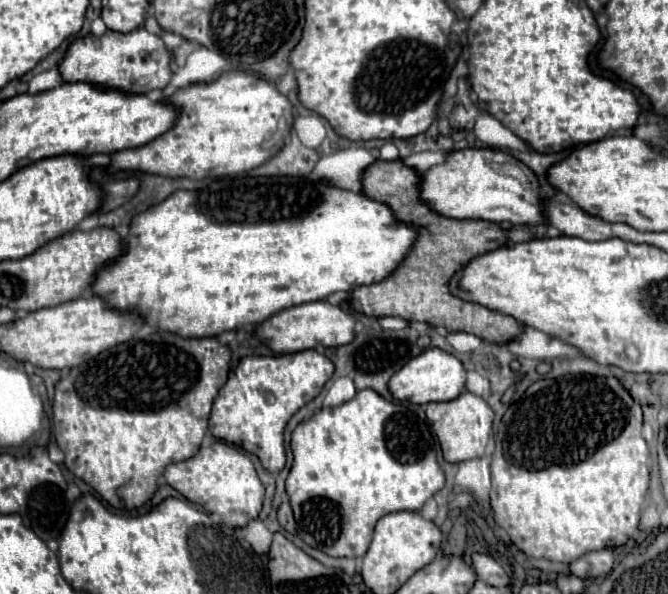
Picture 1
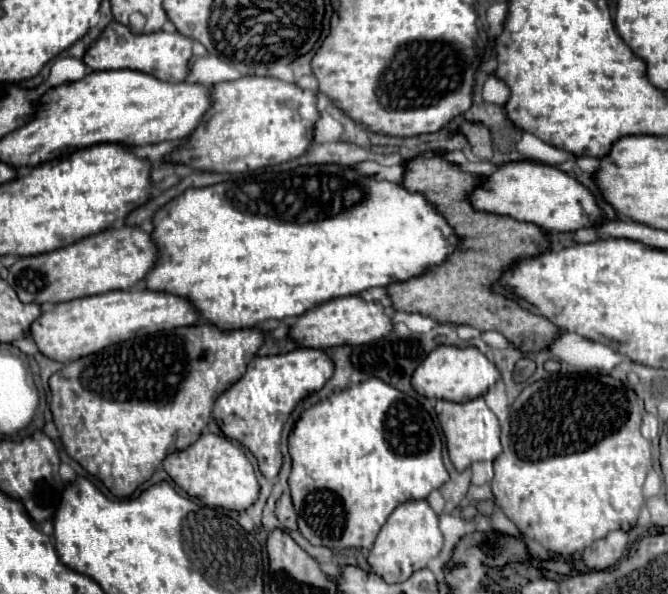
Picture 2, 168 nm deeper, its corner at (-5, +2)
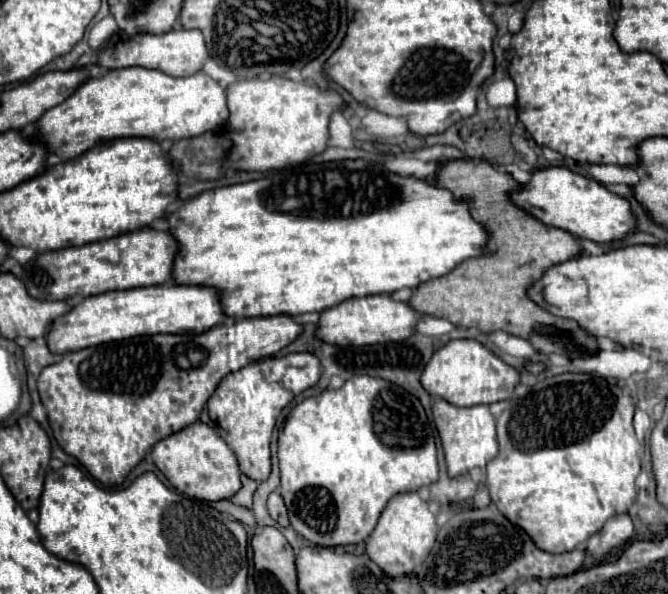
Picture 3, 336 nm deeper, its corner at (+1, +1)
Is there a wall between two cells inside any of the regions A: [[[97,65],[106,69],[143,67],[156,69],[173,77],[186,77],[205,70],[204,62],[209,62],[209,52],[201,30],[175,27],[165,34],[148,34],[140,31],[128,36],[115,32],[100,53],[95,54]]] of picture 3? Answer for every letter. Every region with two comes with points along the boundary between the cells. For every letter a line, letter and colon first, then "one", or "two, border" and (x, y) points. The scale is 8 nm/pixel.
A: one

